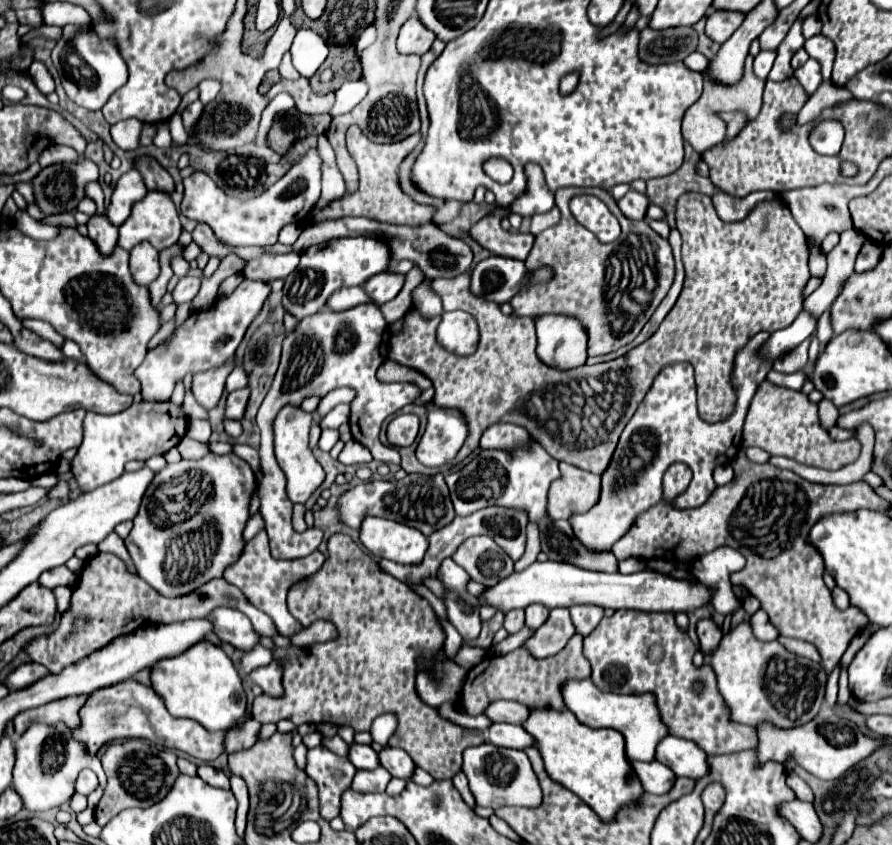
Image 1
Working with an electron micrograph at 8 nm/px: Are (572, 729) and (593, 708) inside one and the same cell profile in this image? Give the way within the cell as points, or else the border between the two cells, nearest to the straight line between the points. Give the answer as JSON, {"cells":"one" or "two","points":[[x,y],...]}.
{"cells":"two","points":[[565,709],[571,710],[572,714],[578,719],[578,722],[590,728],[612,728],[618,730],[624,736],[624,740],[626,740],[626,753]]}

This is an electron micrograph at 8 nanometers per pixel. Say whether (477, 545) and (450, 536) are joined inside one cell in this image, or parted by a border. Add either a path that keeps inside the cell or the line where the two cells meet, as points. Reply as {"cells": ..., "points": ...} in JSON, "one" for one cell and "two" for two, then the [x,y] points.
{"cells":"two","points":[[452,557],[452,554],[456,552],[464,540],[472,536],[486,535],[492,538],[515,562]]}

